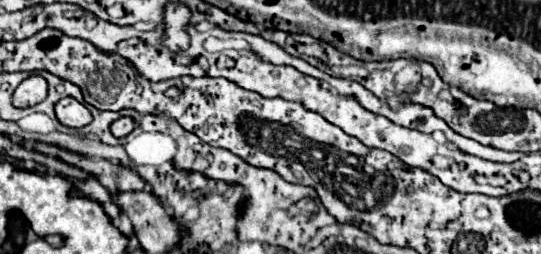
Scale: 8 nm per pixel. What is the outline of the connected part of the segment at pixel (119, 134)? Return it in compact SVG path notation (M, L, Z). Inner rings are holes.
M122 116L116 122L112 122L112 128L110 130L112 130L112 134L116 138L126 138L134 130L134 120L128 118L128 116Z

